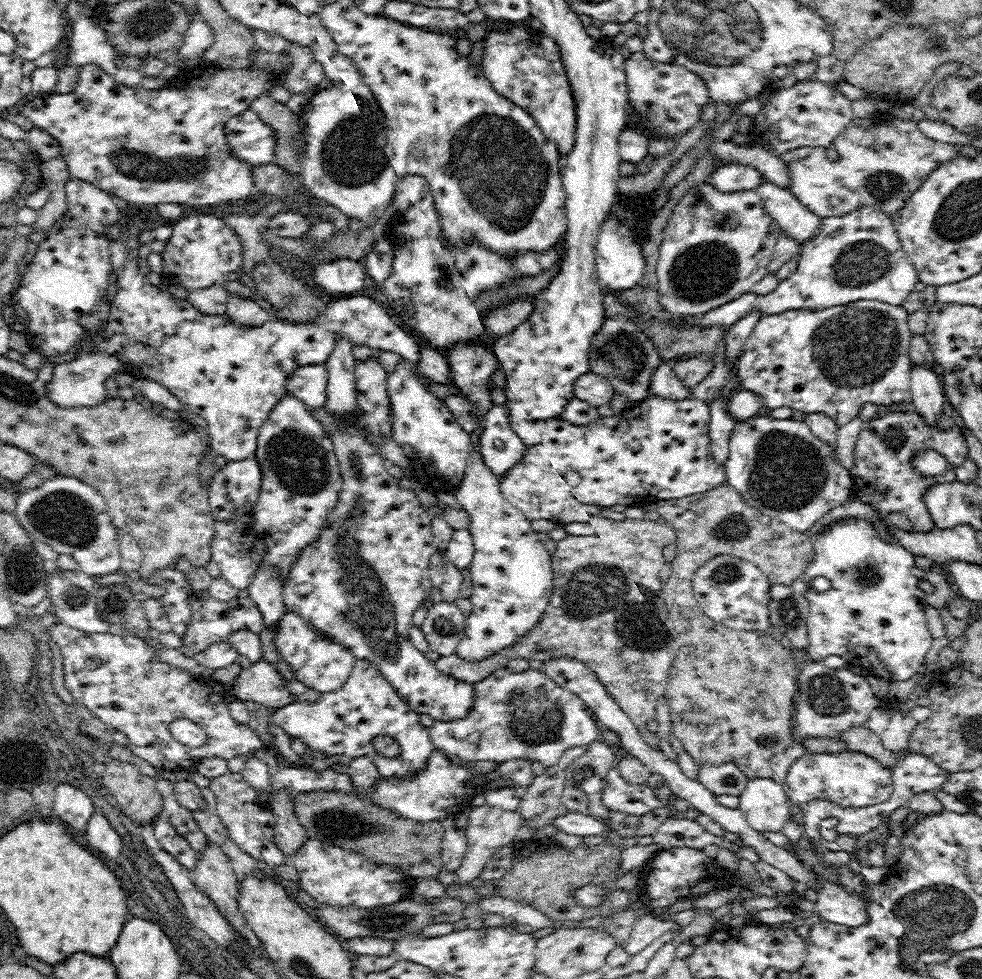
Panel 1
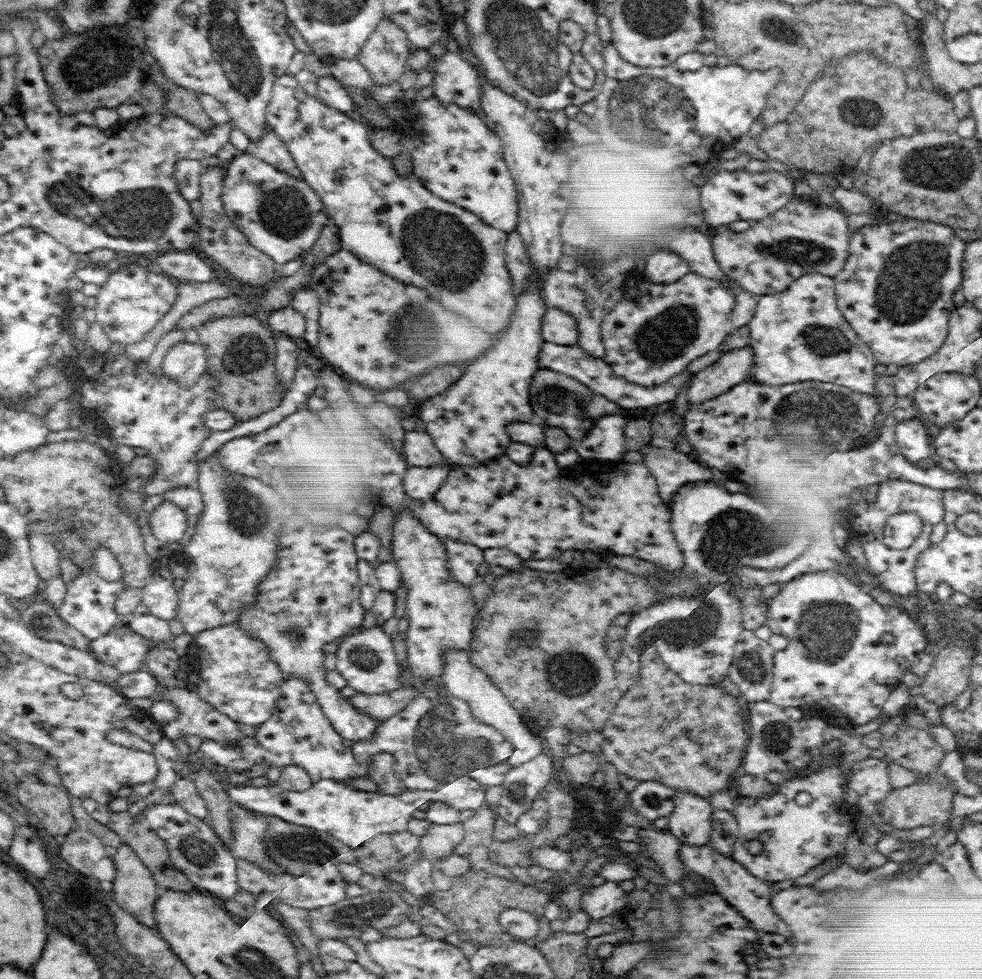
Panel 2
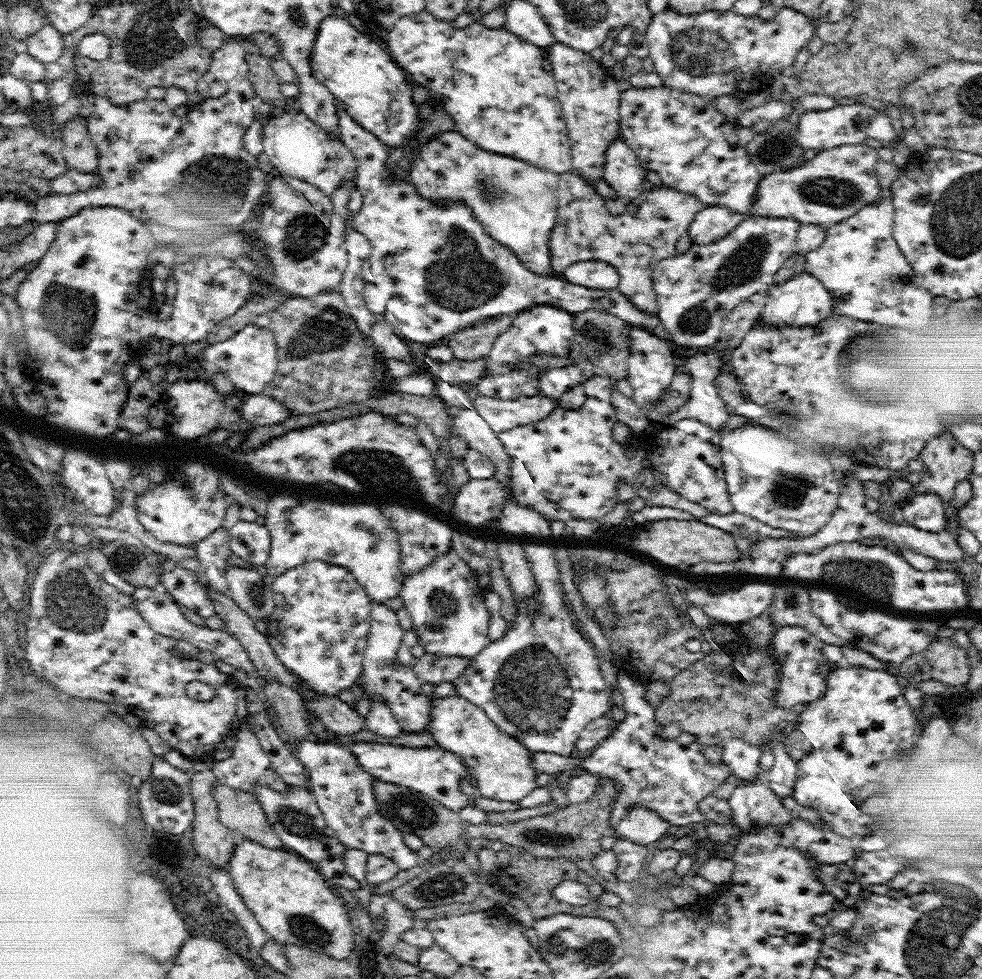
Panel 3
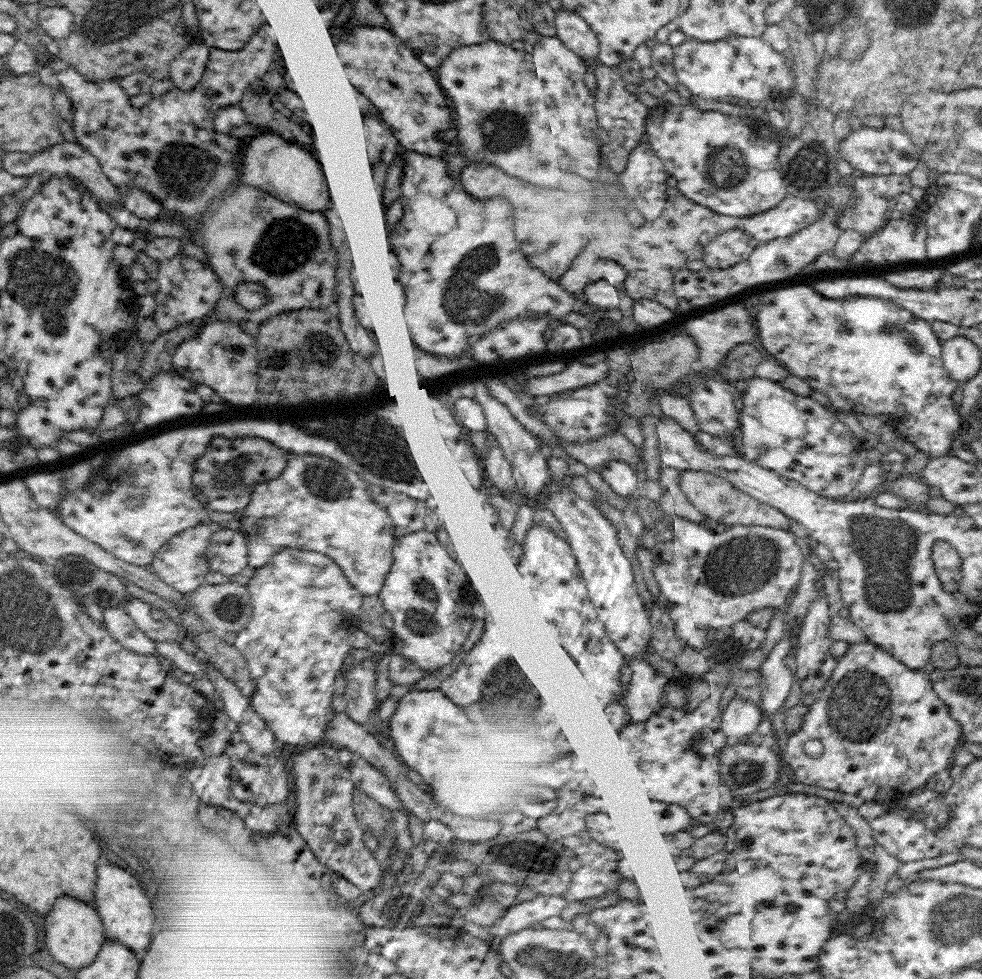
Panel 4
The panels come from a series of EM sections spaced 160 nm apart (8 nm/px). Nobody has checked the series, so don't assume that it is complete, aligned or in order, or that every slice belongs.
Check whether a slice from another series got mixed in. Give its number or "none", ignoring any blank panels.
none

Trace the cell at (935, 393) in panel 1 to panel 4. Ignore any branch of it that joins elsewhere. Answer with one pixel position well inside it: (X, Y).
(962, 356)

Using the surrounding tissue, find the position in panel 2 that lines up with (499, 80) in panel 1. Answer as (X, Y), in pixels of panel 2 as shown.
(443, 175)

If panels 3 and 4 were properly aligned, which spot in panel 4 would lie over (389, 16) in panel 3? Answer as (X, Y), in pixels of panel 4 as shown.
(438, 35)

